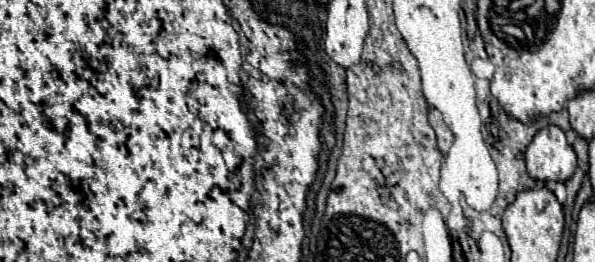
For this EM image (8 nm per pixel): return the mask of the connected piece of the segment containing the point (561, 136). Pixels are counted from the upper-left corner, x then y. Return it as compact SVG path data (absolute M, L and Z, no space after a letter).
M547 125L529 143L525 163L537 181L567 181L577 167L577 155L567 143L565 131L559 125Z

